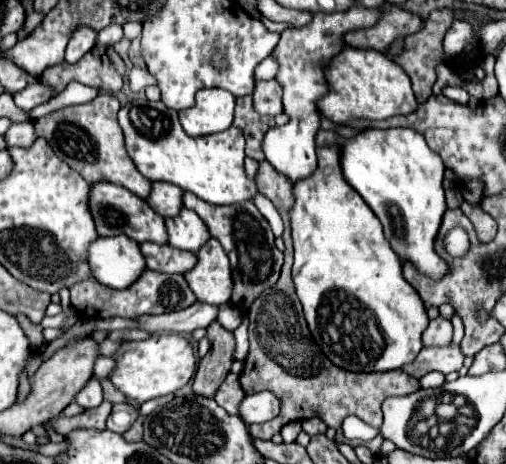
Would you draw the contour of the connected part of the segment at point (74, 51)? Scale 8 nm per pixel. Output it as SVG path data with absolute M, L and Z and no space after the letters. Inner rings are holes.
M77 26L71 34L71 40L69 40L69 48L65 52L65 60L69 64L75 64L79 62L79 58L83 54L87 54L97 42L97 32L89 26Z

